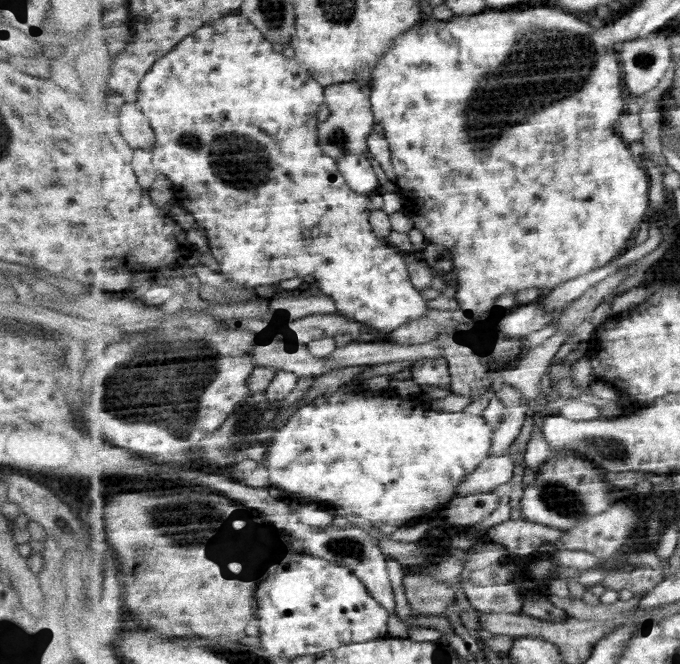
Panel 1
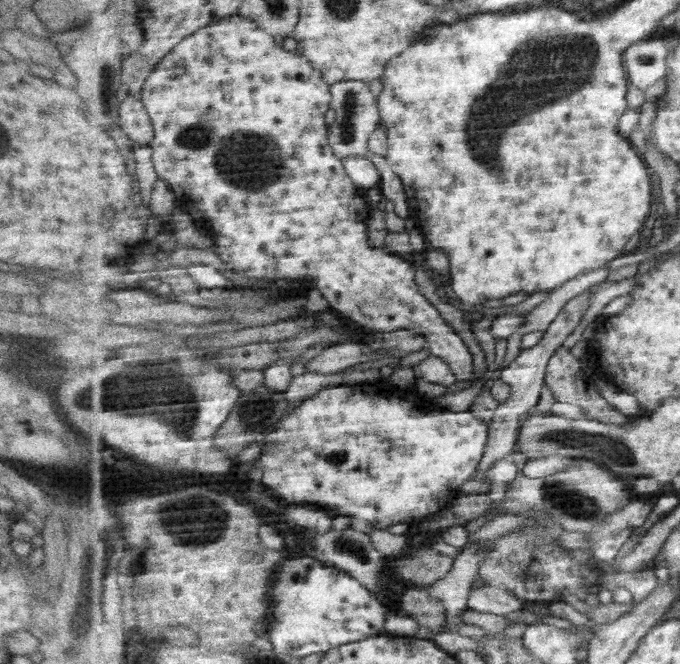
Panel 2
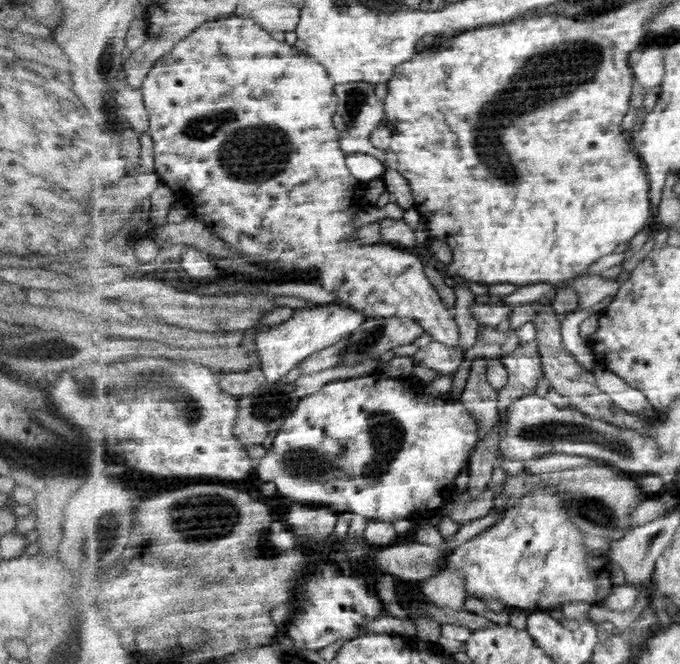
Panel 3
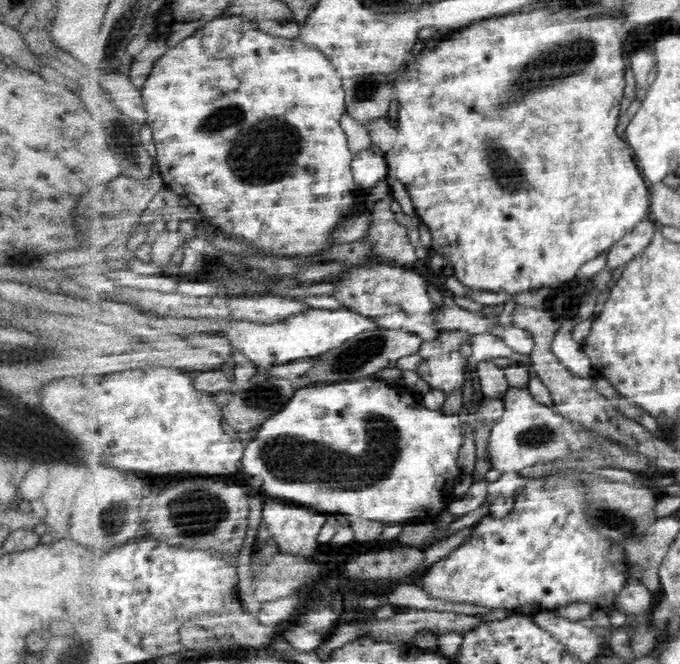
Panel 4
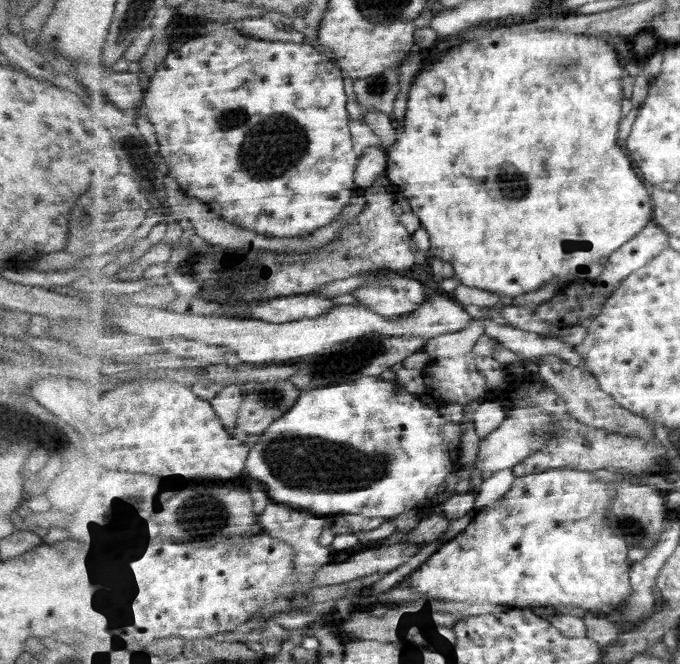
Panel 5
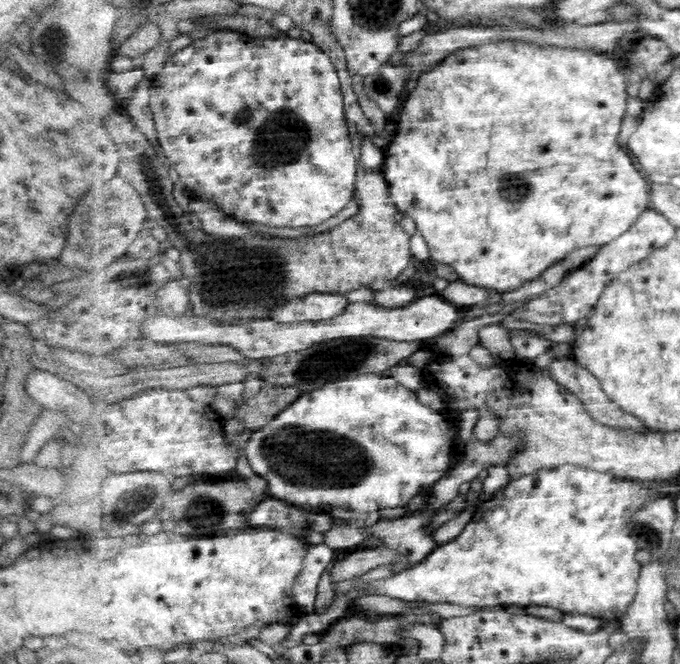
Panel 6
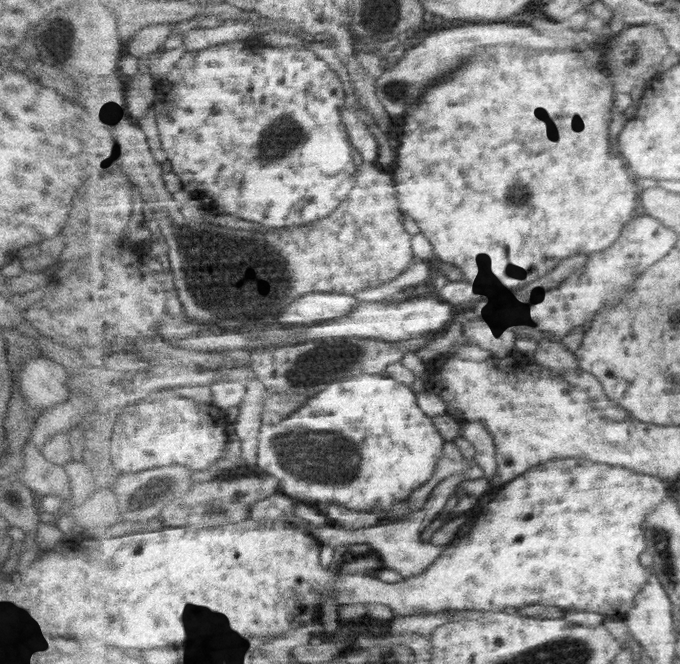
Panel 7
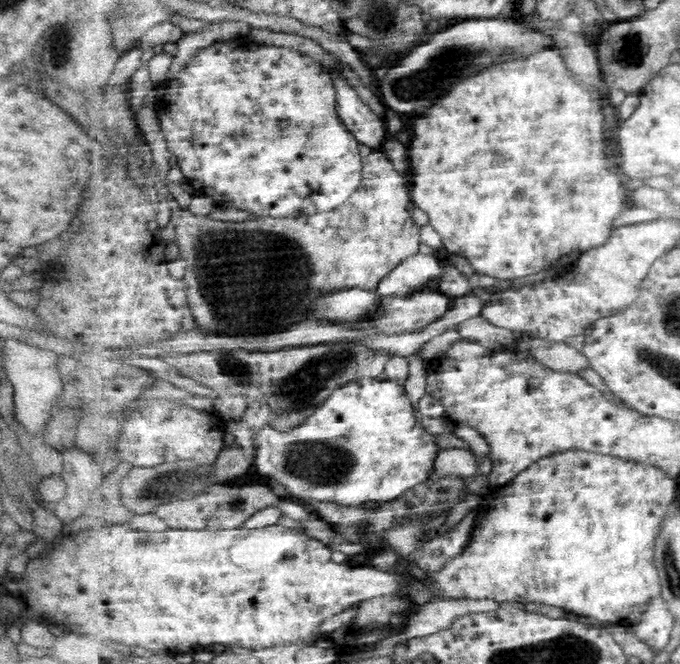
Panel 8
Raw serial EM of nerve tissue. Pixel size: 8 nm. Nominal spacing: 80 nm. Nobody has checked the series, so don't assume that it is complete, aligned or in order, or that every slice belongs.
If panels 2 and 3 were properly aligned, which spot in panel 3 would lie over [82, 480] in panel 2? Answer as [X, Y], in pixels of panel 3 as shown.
[80, 476]

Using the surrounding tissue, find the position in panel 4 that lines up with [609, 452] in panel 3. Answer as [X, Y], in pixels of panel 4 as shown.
[606, 456]

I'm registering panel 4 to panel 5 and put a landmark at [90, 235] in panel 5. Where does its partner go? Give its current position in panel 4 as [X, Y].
[89, 232]

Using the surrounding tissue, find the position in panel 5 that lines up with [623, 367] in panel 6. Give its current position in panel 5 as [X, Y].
[620, 369]

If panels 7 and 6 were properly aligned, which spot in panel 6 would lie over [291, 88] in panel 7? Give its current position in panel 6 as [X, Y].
[291, 81]

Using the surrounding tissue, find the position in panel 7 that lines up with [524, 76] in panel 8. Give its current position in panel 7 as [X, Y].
[524, 79]

